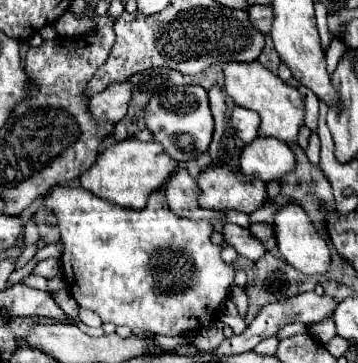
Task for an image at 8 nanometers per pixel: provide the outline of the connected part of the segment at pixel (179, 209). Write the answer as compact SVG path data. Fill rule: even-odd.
M181 167L161 189L169 201L169 207L173 209L173 213L187 217L187 219L217 219L221 223L225 223L225 213L223 211L207 211L203 207L199 207L197 197L199 197L199 187L197 181L187 173L185 167Z

